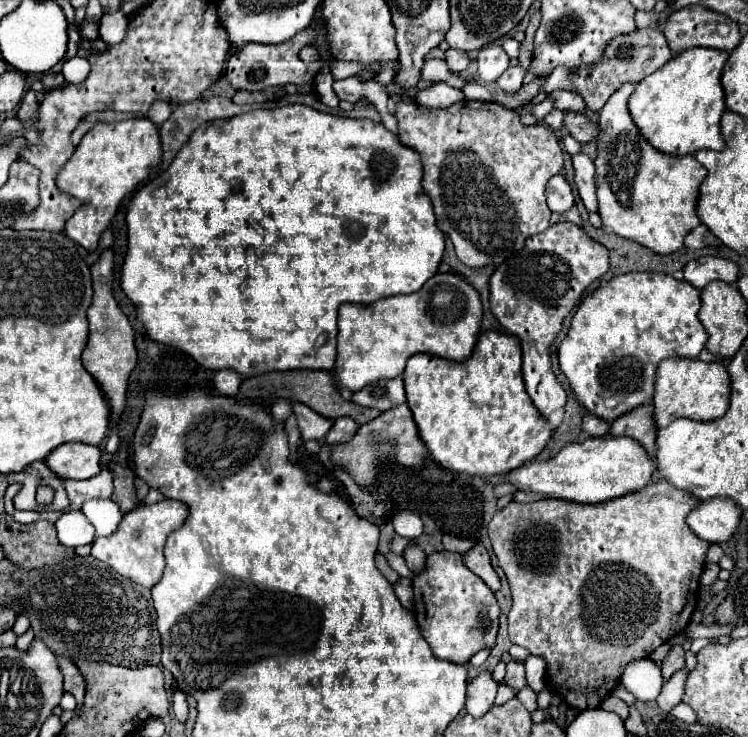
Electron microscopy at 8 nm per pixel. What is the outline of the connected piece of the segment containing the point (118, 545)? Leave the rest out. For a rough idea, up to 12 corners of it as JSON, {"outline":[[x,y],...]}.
{"outline":[[173,499],[139,505],[93,541],[93,557],[151,589],[163,545],[187,519]]}

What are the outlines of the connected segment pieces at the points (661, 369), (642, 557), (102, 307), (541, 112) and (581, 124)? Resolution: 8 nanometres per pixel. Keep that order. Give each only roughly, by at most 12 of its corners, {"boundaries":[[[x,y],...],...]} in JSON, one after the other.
{"boundaries":[[[721,363],[657,367],[653,419],[711,421],[729,409]],[[657,481],[511,501],[509,639],[565,705],[687,627],[707,541]],[[113,251],[91,267],[83,367],[111,407],[125,409],[135,333],[113,293]],[[543,101],[541,105],[519,105],[514,110],[524,108],[543,119],[553,109],[551,101]],[[565,113],[565,127],[581,145],[597,141],[599,125],[585,115]]]}

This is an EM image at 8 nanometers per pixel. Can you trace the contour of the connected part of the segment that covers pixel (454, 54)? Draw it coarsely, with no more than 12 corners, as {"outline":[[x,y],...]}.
{"outline":[[447,49],[445,61],[451,73],[461,73],[469,65],[463,51]]}

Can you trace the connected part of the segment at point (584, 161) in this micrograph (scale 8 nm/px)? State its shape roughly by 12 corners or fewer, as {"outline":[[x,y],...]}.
{"outline":[[573,155],[575,183],[589,213],[597,213],[595,165]]}

